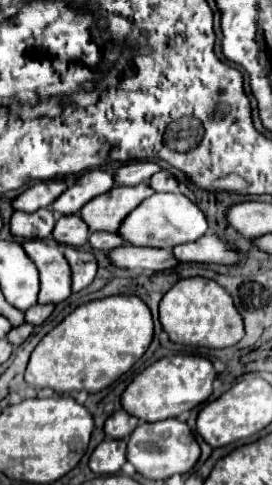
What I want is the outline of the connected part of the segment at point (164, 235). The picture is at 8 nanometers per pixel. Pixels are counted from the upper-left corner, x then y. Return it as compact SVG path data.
M154 193L124 223L120 225L120 237L130 245L138 247L174 247L180 243L190 243L200 239L208 229L208 223L202 211L182 193Z

